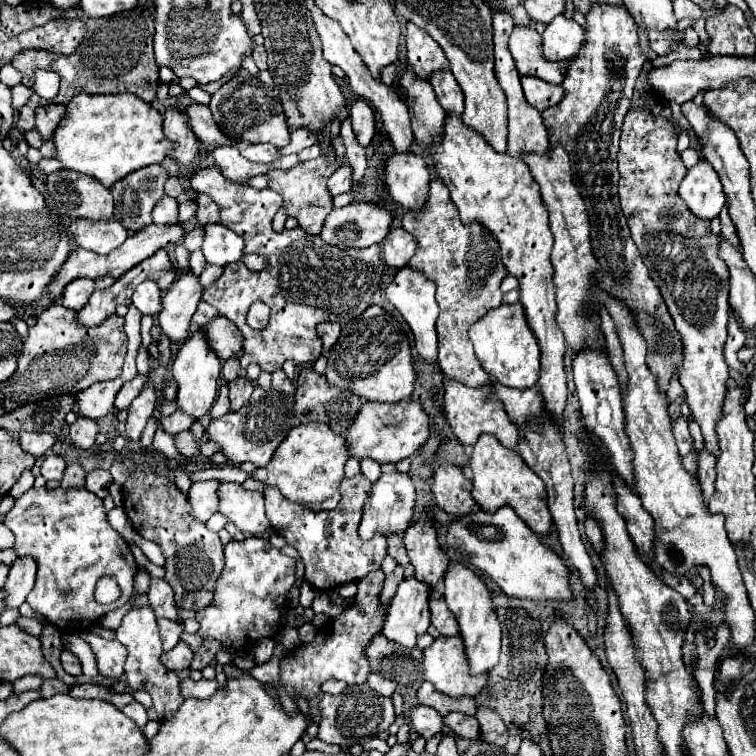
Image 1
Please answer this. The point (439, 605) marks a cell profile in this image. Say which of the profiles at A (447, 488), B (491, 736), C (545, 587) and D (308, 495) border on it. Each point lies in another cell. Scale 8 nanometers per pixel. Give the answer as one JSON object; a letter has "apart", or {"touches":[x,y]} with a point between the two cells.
{"A":"apart","B":"apart","C":"apart","D":"apart"}

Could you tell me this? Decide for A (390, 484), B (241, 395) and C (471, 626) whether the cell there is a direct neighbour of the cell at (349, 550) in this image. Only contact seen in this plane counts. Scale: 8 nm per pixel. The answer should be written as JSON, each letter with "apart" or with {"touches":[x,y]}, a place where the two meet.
{"A":{"touches":[361,519]},"B":"apart","C":"apart"}

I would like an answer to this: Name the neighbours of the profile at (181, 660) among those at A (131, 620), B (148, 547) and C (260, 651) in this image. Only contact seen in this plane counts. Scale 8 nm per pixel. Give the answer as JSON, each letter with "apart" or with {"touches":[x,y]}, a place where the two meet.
{"A":{"touches":[165,665]},"B":"apart","C":"apart"}

